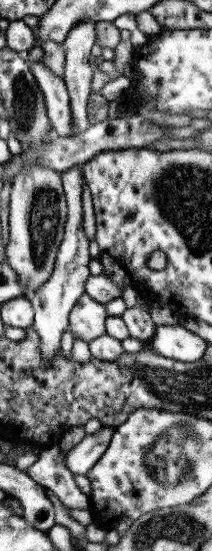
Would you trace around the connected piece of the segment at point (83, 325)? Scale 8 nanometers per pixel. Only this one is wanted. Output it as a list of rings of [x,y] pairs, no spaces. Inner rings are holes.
[[[83,293],[72,306],[67,318],[67,328],[73,338],[88,343],[105,333],[104,306]]]

